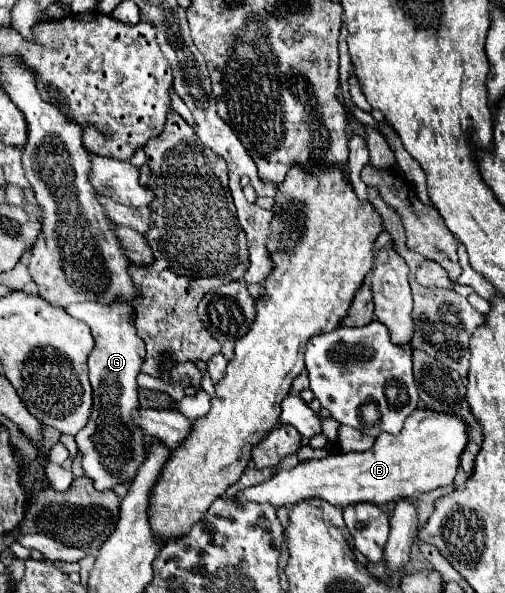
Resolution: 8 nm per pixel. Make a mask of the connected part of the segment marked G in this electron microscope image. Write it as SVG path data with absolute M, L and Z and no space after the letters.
M96 302L70 304L66 306L66 312L86 322L96 340L96 348L88 356L94 404L90 420L76 434L76 446L82 454L82 470L94 482L96 490L112 490L116 484L130 484L146 460L144 432L132 416L134 410L140 408L136 376L140 374L144 362L144 342L136 334L136 328L130 324L130 306L124 302L110 306Z

